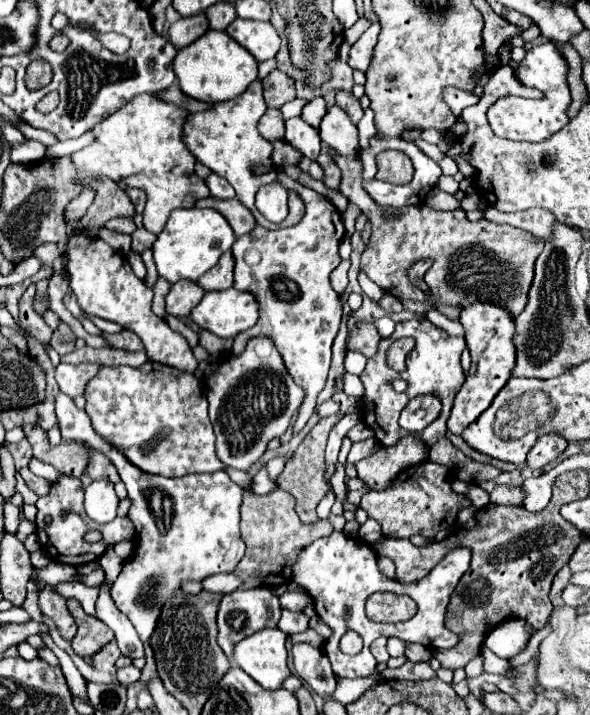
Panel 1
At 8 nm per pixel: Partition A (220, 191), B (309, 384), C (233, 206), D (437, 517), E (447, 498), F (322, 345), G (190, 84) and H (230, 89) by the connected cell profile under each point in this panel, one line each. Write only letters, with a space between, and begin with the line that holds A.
A
B F
C
D E
G H

